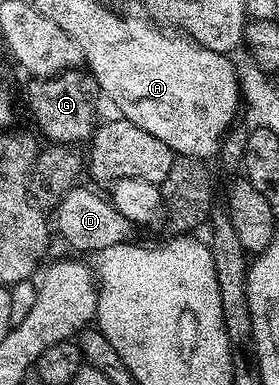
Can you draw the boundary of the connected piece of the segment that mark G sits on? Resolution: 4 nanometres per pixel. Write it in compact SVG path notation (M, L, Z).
M82 67L66 69L55 77L35 77L27 82L26 101L34 112L34 121L38 124L39 131L47 137L47 142L60 145L89 142L99 120L98 101L100 102L99 87L89 71Z

